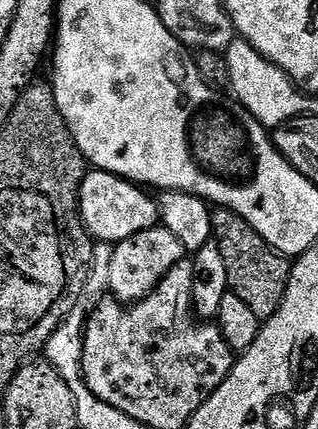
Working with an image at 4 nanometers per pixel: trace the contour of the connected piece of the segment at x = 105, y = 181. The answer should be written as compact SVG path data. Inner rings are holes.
M90 169L81 185L81 219L87 228L87 232L98 243L116 244L131 236L139 236L139 232L147 232L151 228L155 228L161 222L161 208L158 199L152 198L149 194L152 193L148 189L129 181L128 178L120 178L118 174L112 174L106 170Z

